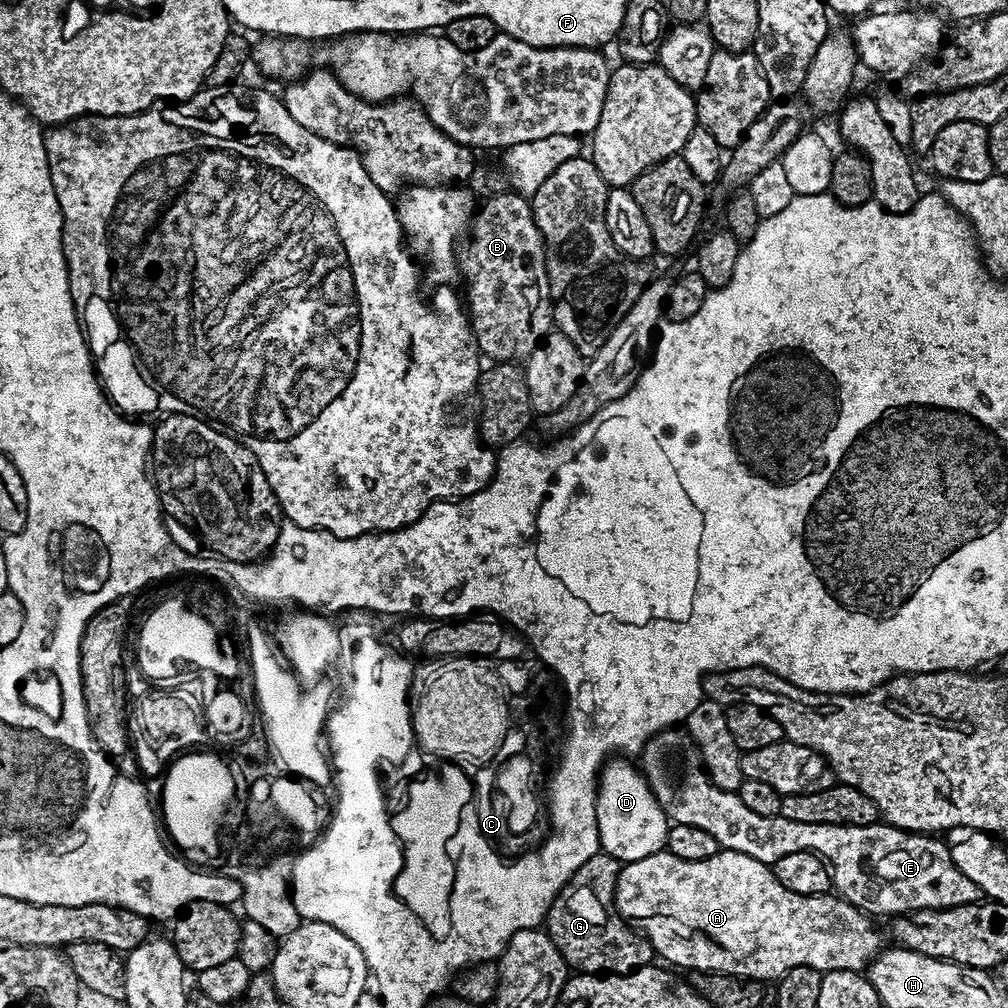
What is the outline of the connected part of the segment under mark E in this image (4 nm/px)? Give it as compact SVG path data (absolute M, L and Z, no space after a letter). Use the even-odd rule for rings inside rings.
M673 726L651 735L642 760L643 774L672 824L698 826L698 830L713 836L721 849L741 852L769 866L776 865L778 858L786 858L786 854L815 852L827 863L835 891L865 914L891 918L902 912L975 904L981 899L977 884L970 882L952 861L951 847L935 835L909 834L887 822L846 826L790 822L781 815L754 814L737 793L714 786L700 762L695 742L683 727Z

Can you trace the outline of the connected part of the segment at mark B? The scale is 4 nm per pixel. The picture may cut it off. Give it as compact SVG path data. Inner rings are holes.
M503 190L487 197L488 201L481 203L477 207L474 215L470 220L470 232L472 228L472 241L465 246L464 252L462 248L462 255L458 260L458 268L462 273L462 280L468 283L468 308L467 311L470 313L470 323L472 325L472 332L476 335L476 344L480 347L481 353L485 357L490 358L489 361L501 362L501 361L513 361L513 362L524 362L527 361L530 353L540 345L540 341L548 335L549 332L553 331L554 328L554 317L552 315L552 291L548 285L548 258L544 254L544 239L542 234L538 230L536 225L536 219L532 213L532 206L529 197L520 195L515 190Z

